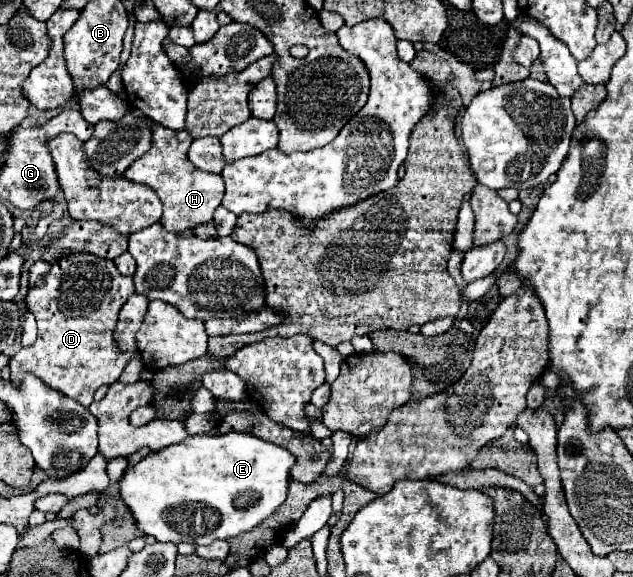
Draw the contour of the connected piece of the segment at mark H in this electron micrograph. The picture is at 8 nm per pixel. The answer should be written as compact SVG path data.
M156 124L152 134L154 134L152 148L140 160L136 160L128 168L128 172L124 172L124 176L128 176L128 180L132 182L150 186L158 194L158 198L164 204L164 214L160 224L168 232L182 232L186 228L196 228L198 224L210 222L214 210L222 202L222 194L224 194L222 176L202 172L188 160L188 148L192 144L192 136L186 130L174 132L170 128Z

